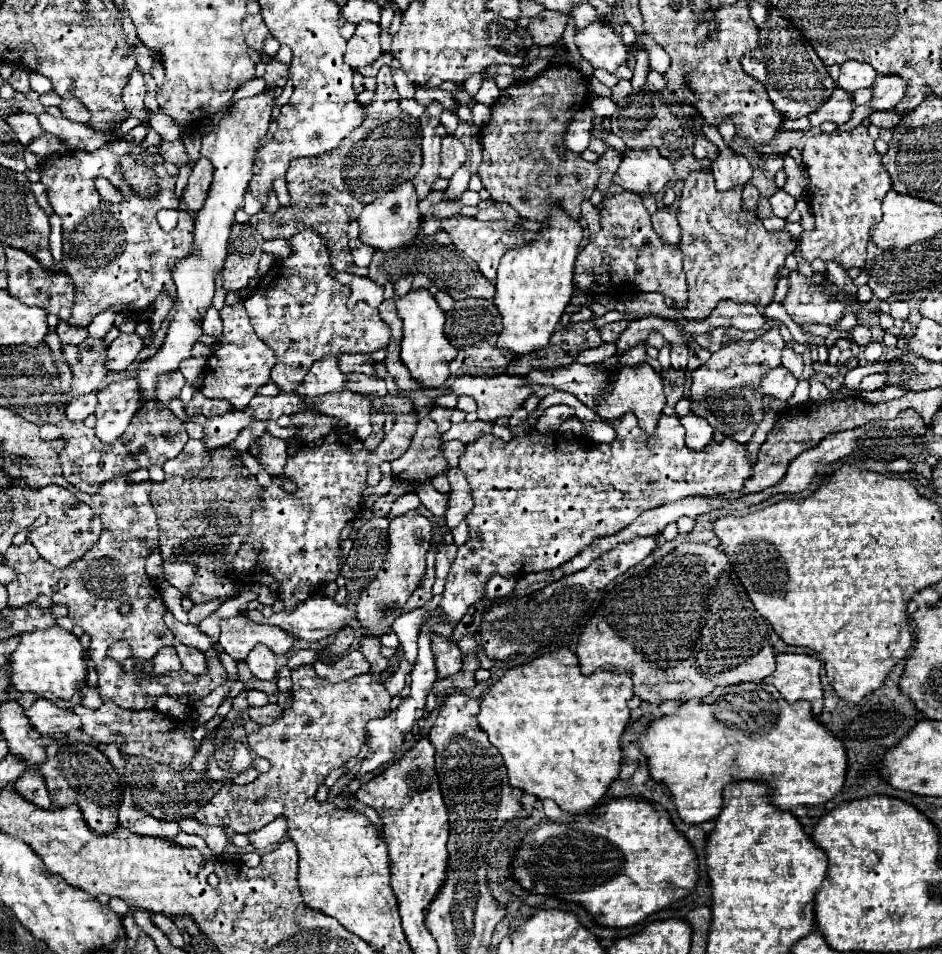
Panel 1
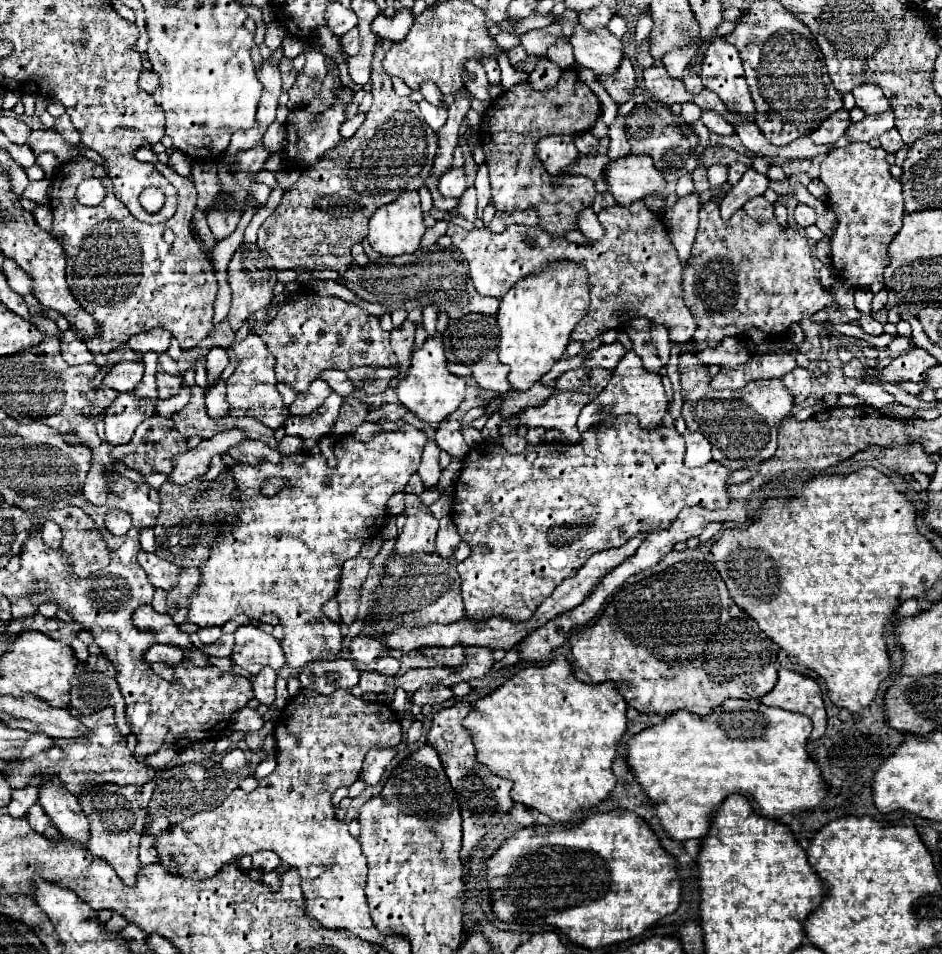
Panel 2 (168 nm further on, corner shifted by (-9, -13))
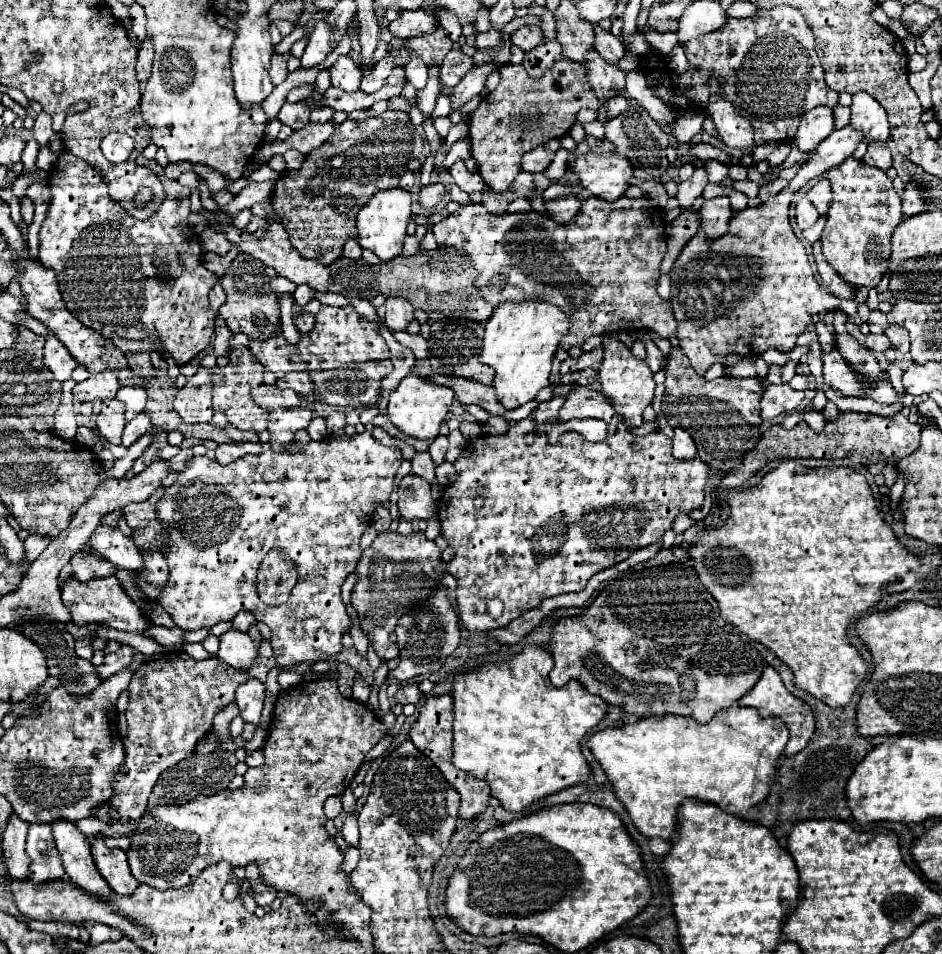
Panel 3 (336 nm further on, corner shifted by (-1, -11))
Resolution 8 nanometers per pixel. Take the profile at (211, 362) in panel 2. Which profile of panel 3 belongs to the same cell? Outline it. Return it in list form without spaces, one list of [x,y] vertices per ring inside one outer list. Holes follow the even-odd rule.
[[[200,366],[198,372],[188,378],[186,386],[180,388],[174,398],[174,410],[182,416],[184,422],[210,422],[212,420],[212,372],[210,368]]]

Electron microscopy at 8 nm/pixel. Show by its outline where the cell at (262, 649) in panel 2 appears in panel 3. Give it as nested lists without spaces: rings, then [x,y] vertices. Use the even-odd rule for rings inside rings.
[[[230,628],[220,636],[220,650],[216,656],[224,660],[224,664],[244,672],[252,668],[254,660],[258,658],[258,650],[258,644],[248,636],[248,632]]]

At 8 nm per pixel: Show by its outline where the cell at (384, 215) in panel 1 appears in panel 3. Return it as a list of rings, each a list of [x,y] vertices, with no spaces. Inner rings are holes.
[[[392,188],[392,190],[378,190],[368,204],[362,206],[362,210],[356,216],[356,226],[358,226],[358,244],[362,248],[372,250],[382,262],[396,258],[402,254],[404,238],[406,238],[406,226],[412,216],[410,212],[410,192],[404,188]]]

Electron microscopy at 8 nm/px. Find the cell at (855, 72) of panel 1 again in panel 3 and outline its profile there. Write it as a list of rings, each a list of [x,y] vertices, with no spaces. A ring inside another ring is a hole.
[[[856,92],[852,96],[852,120],[850,124],[858,130],[864,132],[864,140],[872,142],[886,142],[888,140],[888,118],[884,108],[878,104],[878,100],[874,100],[872,96],[868,96],[866,92]]]

